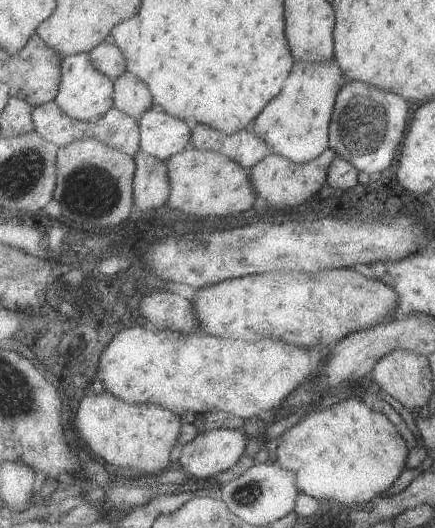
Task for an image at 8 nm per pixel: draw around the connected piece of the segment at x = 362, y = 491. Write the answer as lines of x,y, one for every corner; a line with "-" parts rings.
357,397
328,405
320,411
310,411
279,436
275,462
294,473
299,492
317,500
328,500
331,504
343,508
364,507
364,503
369,507
375,498
389,493
392,483
406,467
405,461
409,451
390,420

